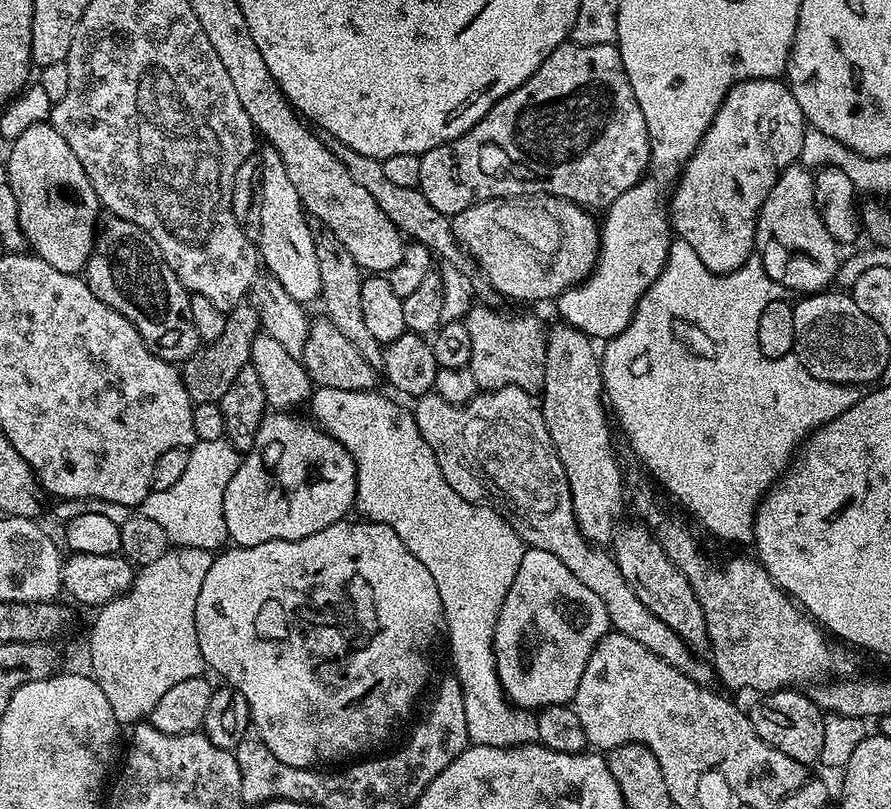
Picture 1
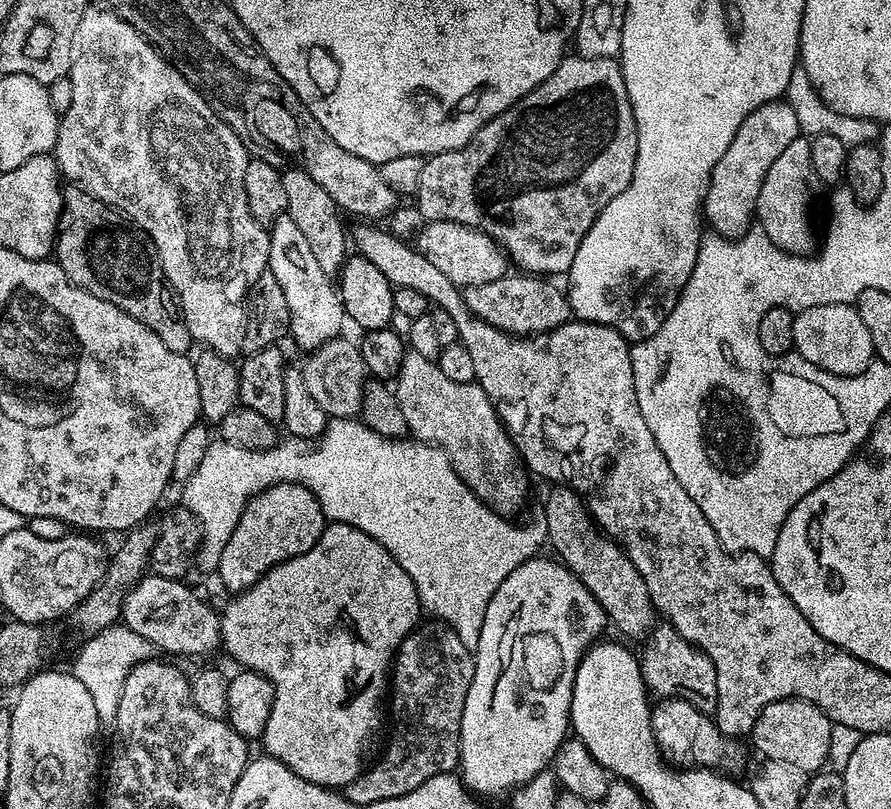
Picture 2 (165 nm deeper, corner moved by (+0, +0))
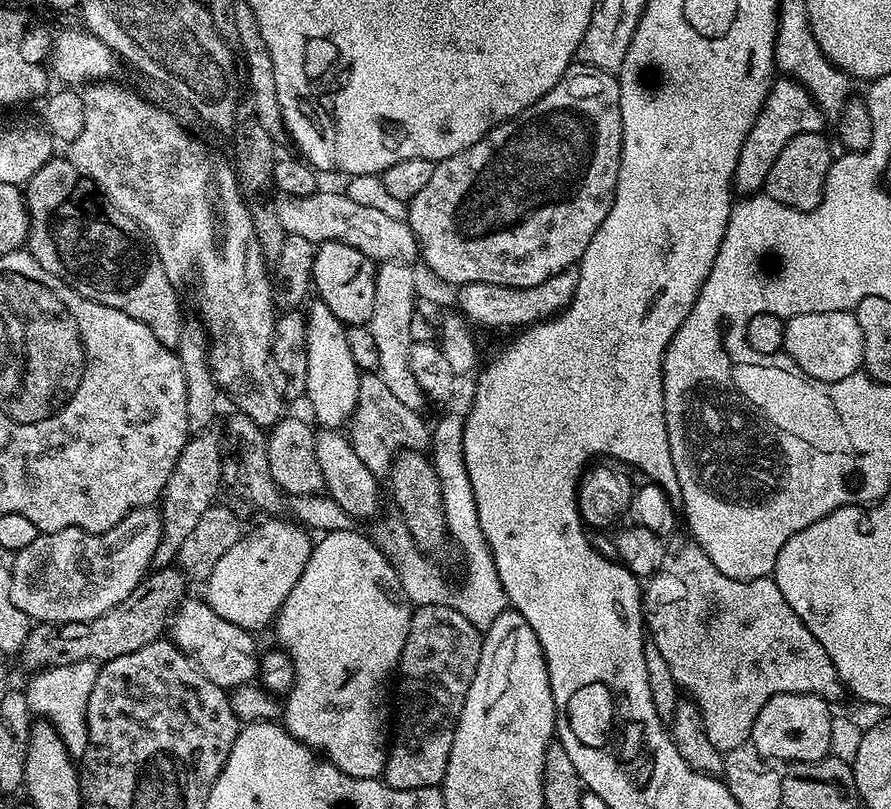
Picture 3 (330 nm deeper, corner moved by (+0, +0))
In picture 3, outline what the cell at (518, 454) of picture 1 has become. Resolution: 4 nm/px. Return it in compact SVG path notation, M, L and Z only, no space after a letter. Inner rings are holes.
M384 262L377 267L376 285L374 286L374 314L367 322L367 328L374 334L374 346L378 346L378 374L386 387L394 393L394 398L402 402L402 406L423 409L426 403L424 392L414 378L414 370L410 366L410 318L416 314L416 276L412 273L412 264Z

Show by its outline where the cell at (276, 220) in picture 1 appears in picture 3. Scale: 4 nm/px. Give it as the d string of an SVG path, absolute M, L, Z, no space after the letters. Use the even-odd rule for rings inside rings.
M319 302L310 304L306 308L306 400L312 403L317 425L340 430L352 419L352 411L356 408L360 393L362 373L350 354L343 322L330 314L330 306Z

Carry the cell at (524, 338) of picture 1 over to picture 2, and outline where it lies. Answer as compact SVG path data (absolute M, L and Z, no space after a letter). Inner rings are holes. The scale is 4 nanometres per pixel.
M505 274L494 282L482 282L478 286L463 289L464 301L477 320L484 320L500 332L521 338L549 332L560 324L567 324L572 316L565 289L559 283L535 274Z

